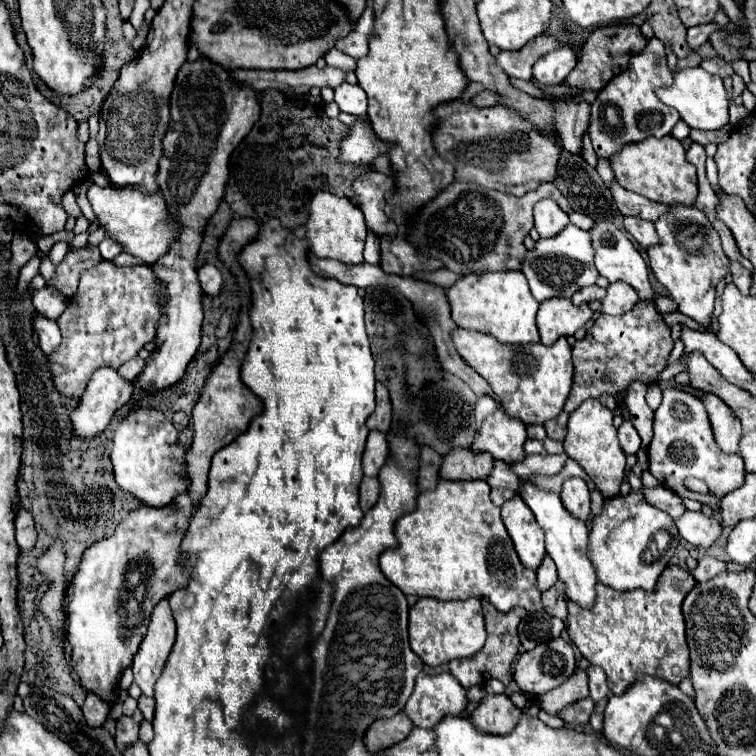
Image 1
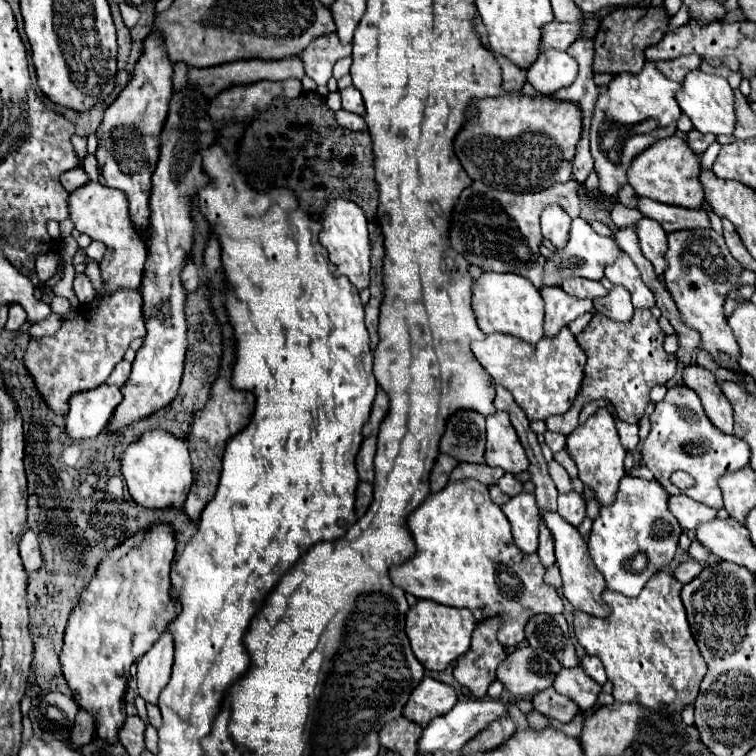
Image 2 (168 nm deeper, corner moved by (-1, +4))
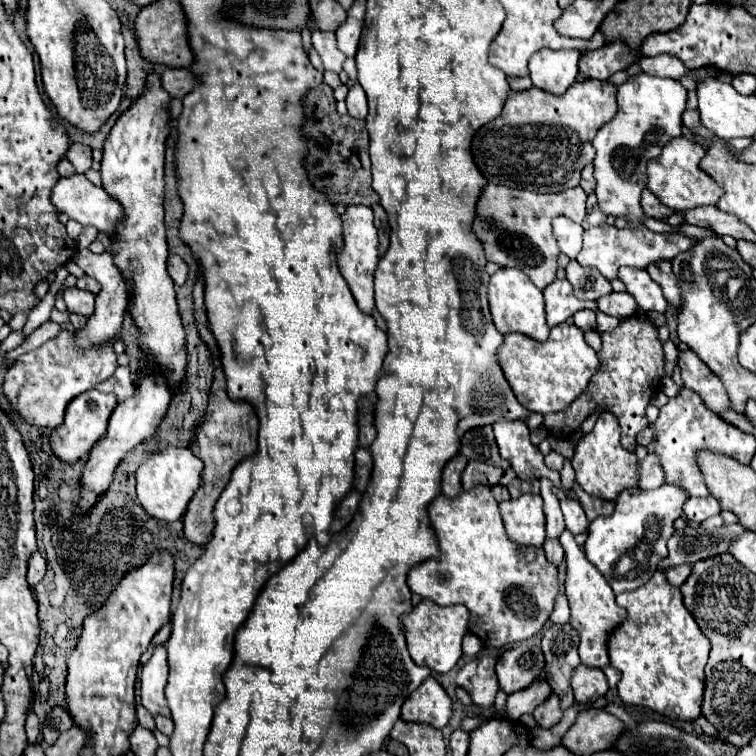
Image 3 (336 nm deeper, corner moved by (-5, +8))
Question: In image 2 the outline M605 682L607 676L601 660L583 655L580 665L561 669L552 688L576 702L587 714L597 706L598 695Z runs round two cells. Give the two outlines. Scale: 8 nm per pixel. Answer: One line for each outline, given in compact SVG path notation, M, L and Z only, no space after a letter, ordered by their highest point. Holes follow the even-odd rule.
M583 655L582 660L580 660L580 666L583 667L585 672L600 684L600 686L604 686L605 682L607 682L607 676L603 664L599 658Z
M580 665L562 668L554 681L553 687L559 694L576 702L587 714L598 704L598 695L602 686L588 676Z

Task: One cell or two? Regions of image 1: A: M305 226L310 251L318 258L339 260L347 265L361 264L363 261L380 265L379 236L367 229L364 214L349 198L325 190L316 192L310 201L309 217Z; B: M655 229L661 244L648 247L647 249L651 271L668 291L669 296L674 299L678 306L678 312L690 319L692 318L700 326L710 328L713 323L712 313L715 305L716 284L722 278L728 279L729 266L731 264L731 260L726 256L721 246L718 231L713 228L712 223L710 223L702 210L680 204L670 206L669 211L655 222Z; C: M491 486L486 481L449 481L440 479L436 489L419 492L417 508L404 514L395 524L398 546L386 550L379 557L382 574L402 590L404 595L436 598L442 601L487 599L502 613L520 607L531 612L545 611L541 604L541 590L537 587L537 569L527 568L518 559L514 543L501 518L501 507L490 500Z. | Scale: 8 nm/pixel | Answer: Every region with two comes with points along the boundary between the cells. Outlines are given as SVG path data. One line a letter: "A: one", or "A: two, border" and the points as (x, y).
A: two, border (368, 230), (362, 250), (364, 260)
B: one
C: one

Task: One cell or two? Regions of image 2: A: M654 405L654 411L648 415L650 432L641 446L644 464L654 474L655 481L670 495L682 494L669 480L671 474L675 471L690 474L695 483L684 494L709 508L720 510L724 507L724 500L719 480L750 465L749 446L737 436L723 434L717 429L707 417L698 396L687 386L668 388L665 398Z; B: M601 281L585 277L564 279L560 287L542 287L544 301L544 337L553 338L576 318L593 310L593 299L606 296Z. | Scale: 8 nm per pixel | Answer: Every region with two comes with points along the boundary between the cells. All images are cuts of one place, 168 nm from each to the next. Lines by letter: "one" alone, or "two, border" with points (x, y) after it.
A: one
B: two, border (559, 287), (562, 287), (576, 297), (587, 298), (591, 301)

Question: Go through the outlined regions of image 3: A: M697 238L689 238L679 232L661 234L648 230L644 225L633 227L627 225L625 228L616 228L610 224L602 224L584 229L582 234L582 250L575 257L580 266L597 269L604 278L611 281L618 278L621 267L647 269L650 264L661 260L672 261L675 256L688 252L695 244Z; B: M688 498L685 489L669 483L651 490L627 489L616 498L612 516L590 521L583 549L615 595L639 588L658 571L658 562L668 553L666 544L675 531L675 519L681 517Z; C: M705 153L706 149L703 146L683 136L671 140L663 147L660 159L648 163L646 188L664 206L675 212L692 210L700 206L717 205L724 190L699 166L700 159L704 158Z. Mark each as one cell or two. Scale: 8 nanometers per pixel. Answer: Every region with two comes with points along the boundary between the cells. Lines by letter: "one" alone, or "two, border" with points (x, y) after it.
A: one
B: one
C: one

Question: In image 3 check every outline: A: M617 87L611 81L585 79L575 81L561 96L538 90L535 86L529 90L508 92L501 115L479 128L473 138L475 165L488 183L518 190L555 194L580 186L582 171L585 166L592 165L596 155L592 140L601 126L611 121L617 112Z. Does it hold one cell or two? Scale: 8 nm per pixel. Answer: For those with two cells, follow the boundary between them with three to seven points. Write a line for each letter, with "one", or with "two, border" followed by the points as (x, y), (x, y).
A: one

